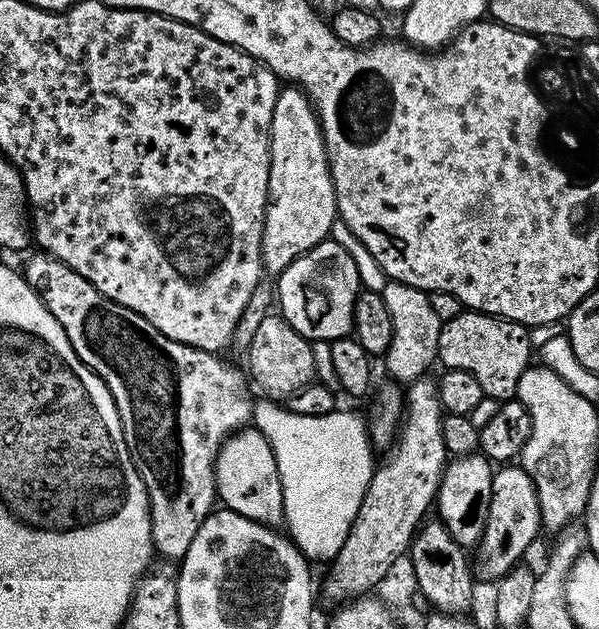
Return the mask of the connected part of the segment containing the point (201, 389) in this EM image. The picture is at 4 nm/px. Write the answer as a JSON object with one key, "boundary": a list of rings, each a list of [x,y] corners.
{"boundary":[[[36,253],[23,262],[27,284],[41,297],[47,312],[59,320],[79,360],[83,360],[83,364],[87,364],[87,368],[91,368],[91,372],[95,372],[95,376],[107,384],[107,392],[111,392],[119,420],[123,424],[123,436],[127,440],[131,460],[149,493],[154,551],[160,557],[162,554],[165,558],[180,560],[185,557],[187,548],[191,548],[191,540],[195,540],[199,524],[203,524],[207,515],[213,513],[218,501],[213,471],[217,450],[229,435],[248,427],[253,418],[250,383],[246,375],[242,371],[241,375],[231,363],[220,362],[216,353],[179,344],[163,336],[163,332],[159,332],[155,324],[143,320],[139,312],[131,312],[131,308],[123,308],[123,304],[107,300],[107,296],[83,280],[79,272],[67,268],[67,264],[52,254]]]}

